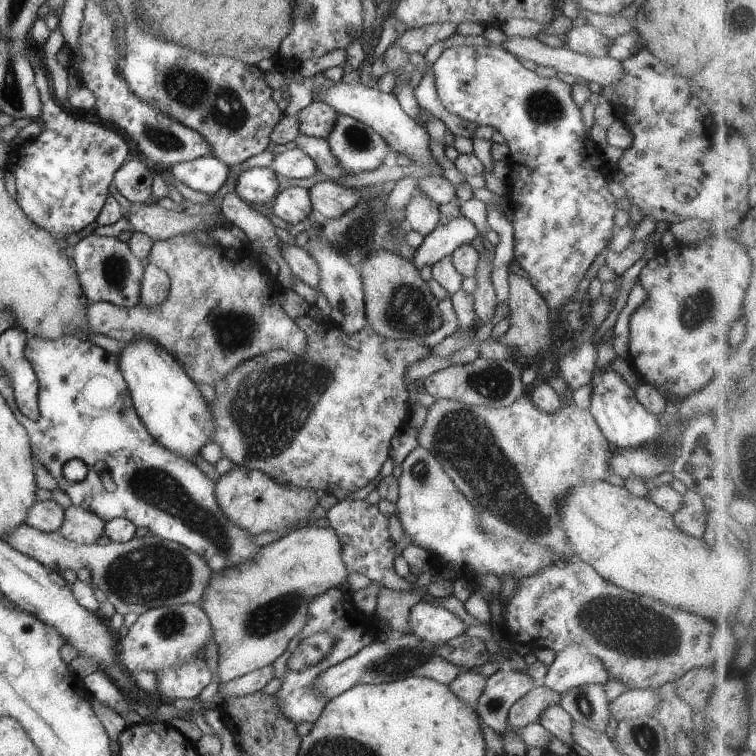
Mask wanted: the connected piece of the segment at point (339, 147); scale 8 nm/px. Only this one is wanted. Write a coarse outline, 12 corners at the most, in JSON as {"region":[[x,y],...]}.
{"region":[[339,114],[327,138],[347,174],[384,163],[390,151],[369,125]]}

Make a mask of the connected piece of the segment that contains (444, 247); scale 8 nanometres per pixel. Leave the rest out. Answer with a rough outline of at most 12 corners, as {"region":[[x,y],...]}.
{"region":[[464,216],[444,220],[411,254],[431,267],[479,236]]}

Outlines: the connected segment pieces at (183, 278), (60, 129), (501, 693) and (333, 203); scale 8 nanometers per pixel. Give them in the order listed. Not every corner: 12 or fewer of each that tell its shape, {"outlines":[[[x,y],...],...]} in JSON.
{"outlines":[[[155,241],[159,305],[98,301],[96,335],[162,345],[197,384],[307,336],[250,247]],[[32,47],[45,127],[13,148],[18,206],[52,234],[98,218],[128,142],[76,119]],[[509,667],[486,679],[477,715],[499,735],[537,683]],[[325,179],[307,191],[327,219],[350,210],[360,197],[389,194],[396,181],[349,188]]]}

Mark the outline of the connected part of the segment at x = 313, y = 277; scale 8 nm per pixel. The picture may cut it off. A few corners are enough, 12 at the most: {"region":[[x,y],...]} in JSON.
{"region":[[279,242],[293,274],[318,289],[320,267],[307,248]]}

